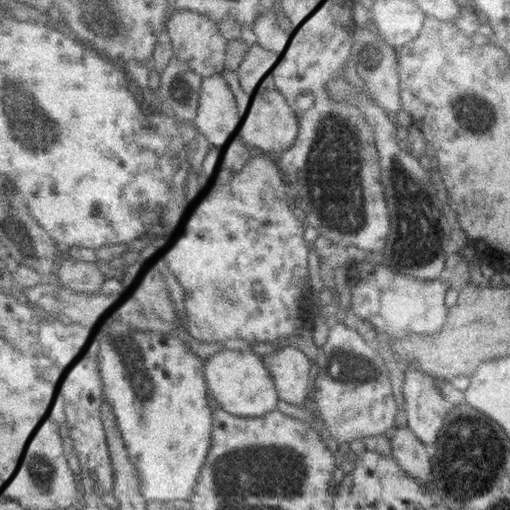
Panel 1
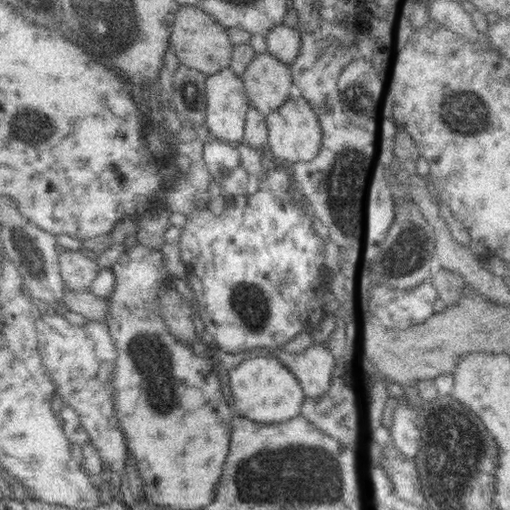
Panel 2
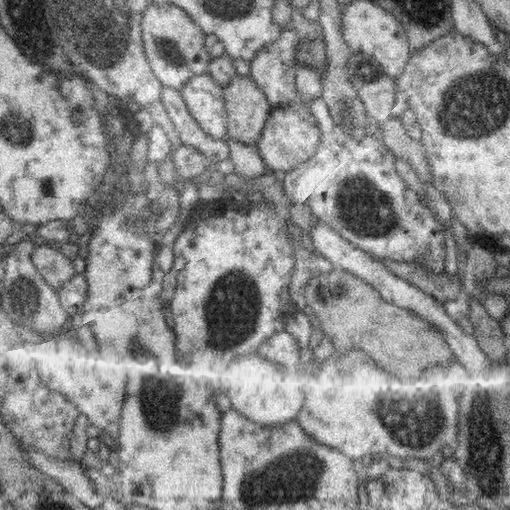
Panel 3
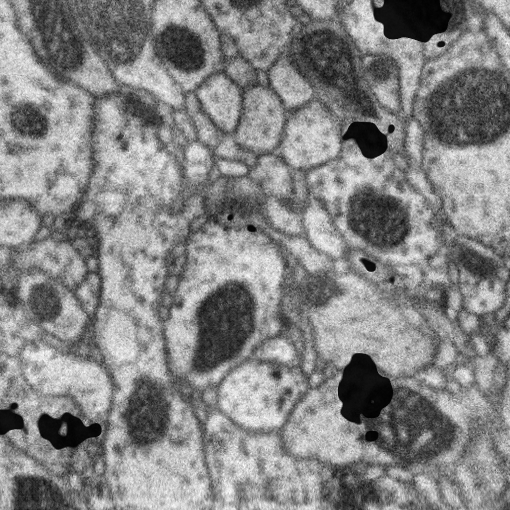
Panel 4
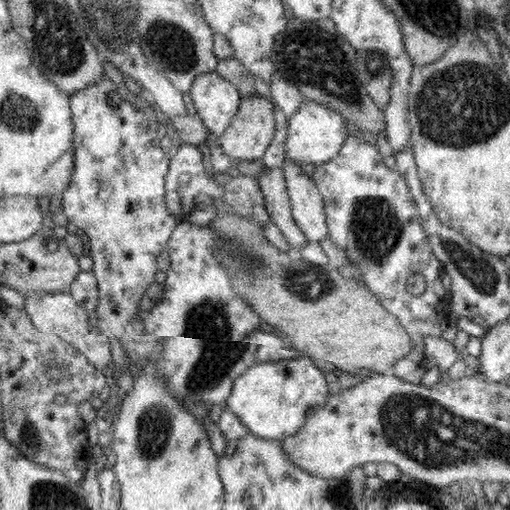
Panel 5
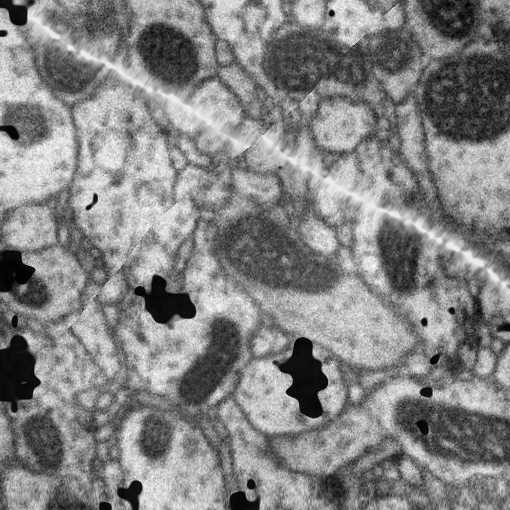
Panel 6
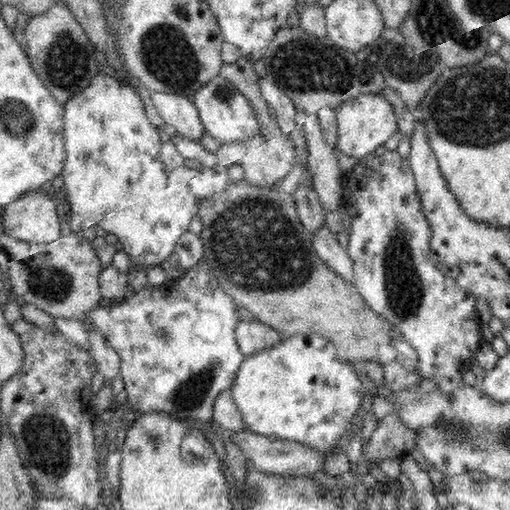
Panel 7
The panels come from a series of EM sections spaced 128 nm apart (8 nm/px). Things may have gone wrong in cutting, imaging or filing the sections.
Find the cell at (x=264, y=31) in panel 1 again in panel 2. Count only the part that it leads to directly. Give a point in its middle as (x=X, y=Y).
(x=283, y=42)

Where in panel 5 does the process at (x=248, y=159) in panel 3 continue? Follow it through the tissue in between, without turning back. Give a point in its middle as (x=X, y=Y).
(x=274, y=183)

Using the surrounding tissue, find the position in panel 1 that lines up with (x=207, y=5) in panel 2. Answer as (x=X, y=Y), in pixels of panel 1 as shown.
(x=202, y=8)

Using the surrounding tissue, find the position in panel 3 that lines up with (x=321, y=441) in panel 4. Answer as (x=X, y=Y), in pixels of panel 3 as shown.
(x=334, y=438)

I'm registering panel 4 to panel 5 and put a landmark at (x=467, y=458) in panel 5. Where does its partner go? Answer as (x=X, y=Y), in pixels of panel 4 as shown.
(x=458, y=456)

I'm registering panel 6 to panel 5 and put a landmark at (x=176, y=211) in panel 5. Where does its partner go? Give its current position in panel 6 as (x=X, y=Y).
(x=197, y=209)

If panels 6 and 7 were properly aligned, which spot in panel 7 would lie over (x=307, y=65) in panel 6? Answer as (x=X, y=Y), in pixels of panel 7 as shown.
(x=309, y=66)

